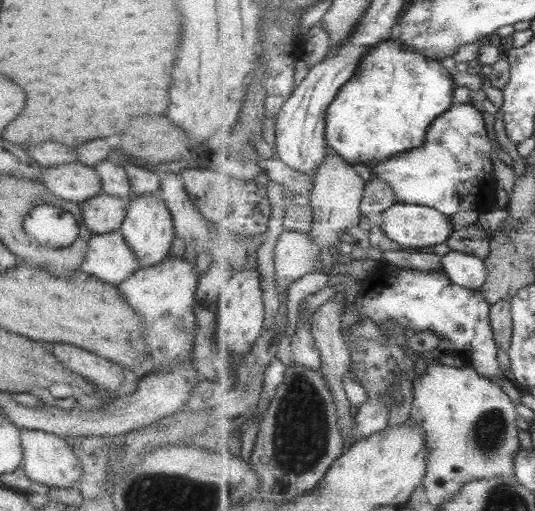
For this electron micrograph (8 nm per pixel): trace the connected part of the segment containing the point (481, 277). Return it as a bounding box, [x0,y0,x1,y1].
[442,250,488,289]

